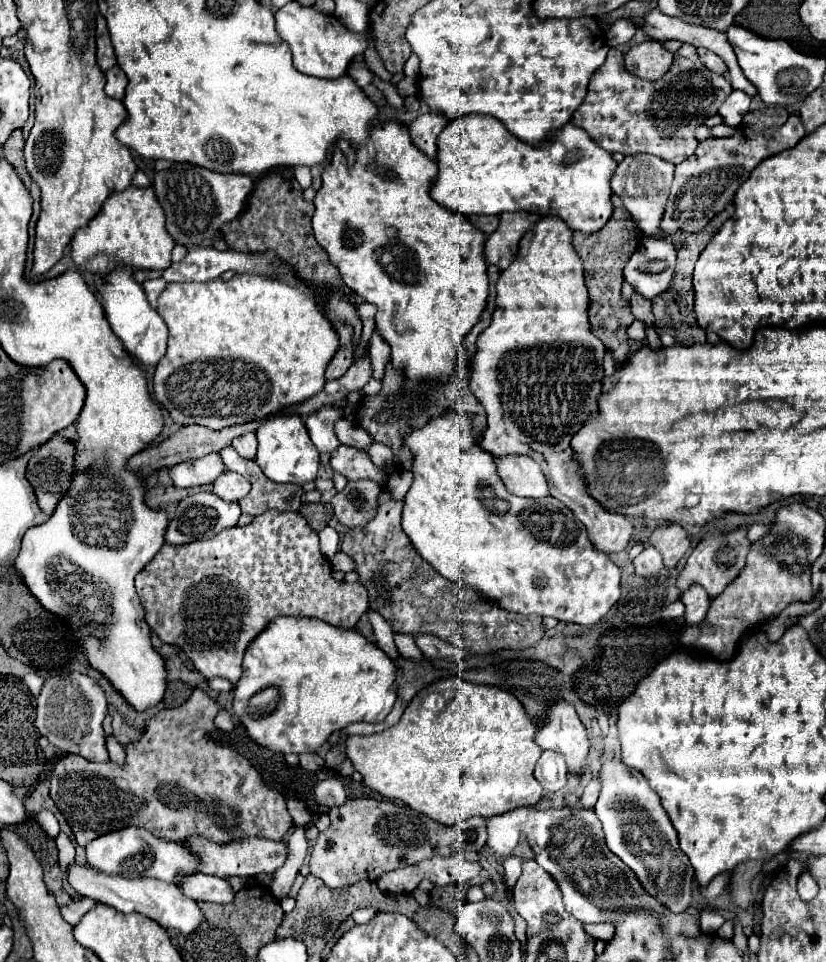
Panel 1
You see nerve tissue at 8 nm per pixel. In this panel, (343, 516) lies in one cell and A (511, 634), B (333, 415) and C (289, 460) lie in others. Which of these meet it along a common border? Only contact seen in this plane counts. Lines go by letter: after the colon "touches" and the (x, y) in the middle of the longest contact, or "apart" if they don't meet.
A: touches (372, 516)
B: apart
C: apart

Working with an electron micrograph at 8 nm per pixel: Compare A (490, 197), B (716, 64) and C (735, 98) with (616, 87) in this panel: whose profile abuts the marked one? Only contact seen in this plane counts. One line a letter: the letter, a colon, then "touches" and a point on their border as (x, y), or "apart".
A: touches (591, 137)
B: touches (705, 66)
C: touches (724, 100)

